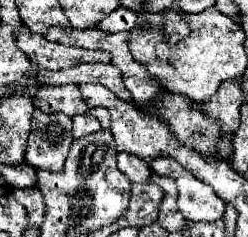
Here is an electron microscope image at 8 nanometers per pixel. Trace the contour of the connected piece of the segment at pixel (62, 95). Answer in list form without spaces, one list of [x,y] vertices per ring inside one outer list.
[[[63,85],[63,87],[39,87],[35,93],[35,107],[39,107],[43,113],[67,113],[69,117],[75,117],[79,113],[89,111],[89,105],[83,101],[79,85]]]

